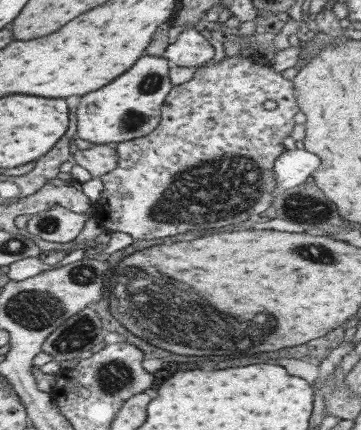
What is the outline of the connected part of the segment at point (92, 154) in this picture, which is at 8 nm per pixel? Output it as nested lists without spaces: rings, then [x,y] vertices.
[[[92,144],[85,149],[77,149],[72,153],[77,166],[85,168],[92,177],[100,177],[102,174],[115,168],[117,164],[116,150],[107,144]]]

